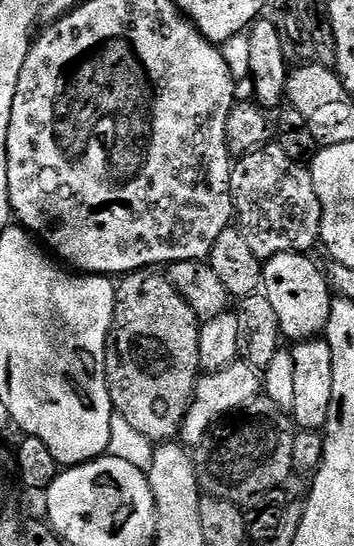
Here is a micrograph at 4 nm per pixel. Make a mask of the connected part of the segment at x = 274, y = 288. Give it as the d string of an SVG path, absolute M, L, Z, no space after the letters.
M284 253L268 258L263 265L263 292L267 299L271 299L271 307L279 319L282 338L289 340L290 337L290 342L293 343L320 338L327 327L327 319L331 319L335 293L330 286L326 270L320 269L311 258L312 256L303 253Z

